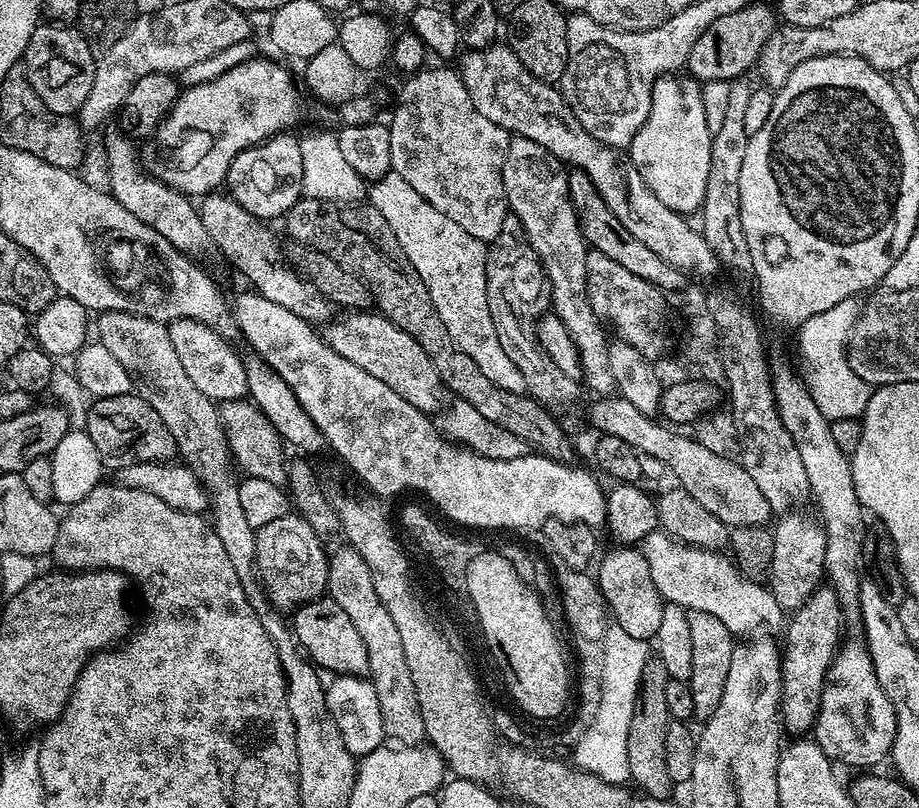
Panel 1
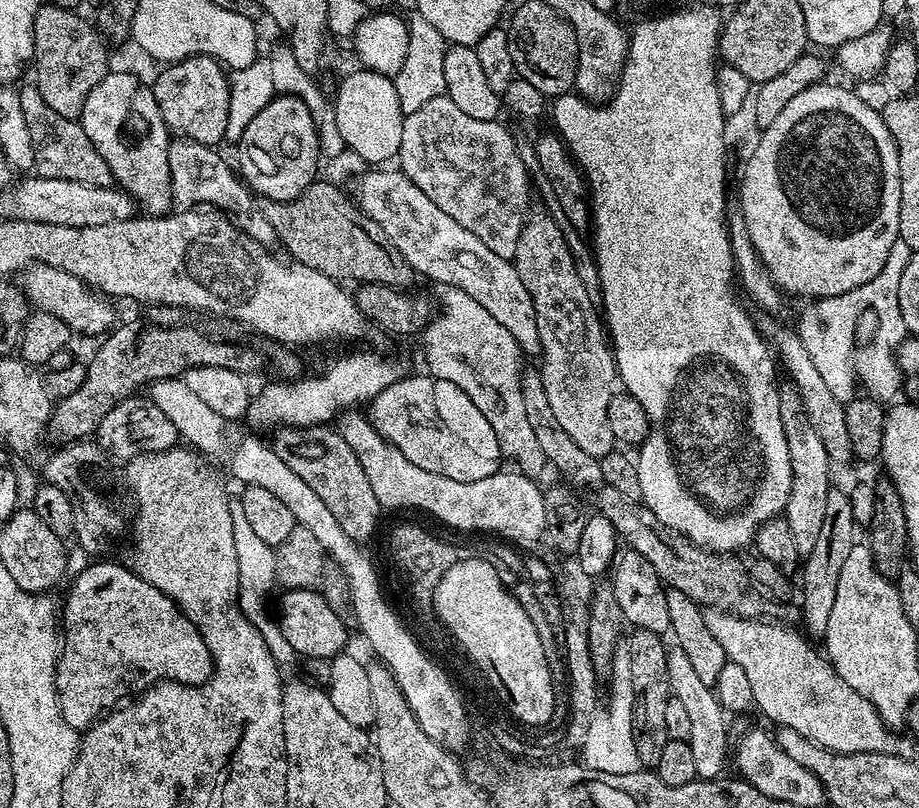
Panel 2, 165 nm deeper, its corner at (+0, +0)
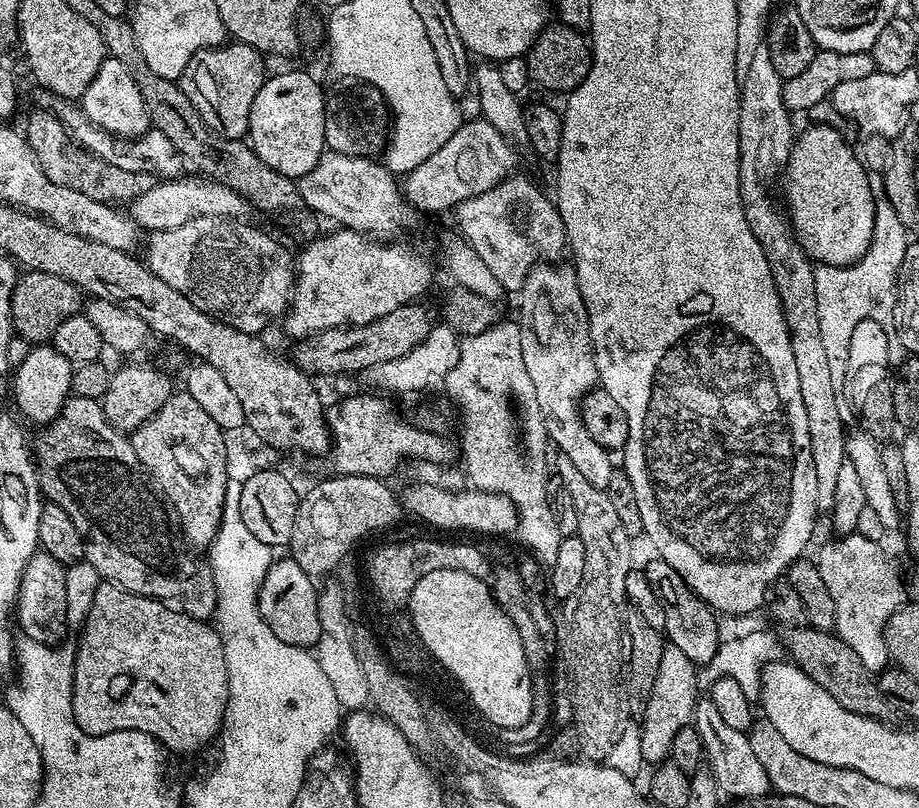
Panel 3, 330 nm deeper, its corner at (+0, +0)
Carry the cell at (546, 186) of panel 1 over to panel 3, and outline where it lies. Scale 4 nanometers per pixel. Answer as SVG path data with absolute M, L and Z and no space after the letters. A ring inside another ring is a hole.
M541 262L532 267L528 271L528 277L523 286L521 286L518 293L518 299L520 299L520 317L518 317L518 323L520 326L520 333L522 334L522 358L526 361L526 370L530 374L530 382L535 390L535 400L539 406L540 414L542 416L543 424L545 426L547 439L554 445L556 444L558 451L563 457L572 462L572 465L581 472L594 487L607 489L610 474L614 471L614 464L610 460L611 453L590 436L590 432L586 430L584 420L580 416L580 403L584 397L593 391L598 384L600 375L598 374L598 366L596 365L596 355L592 349L592 339L590 338L590 322L588 321L588 315L586 314L586 306L582 302L582 290L578 290L578 278L576 277L576 270L568 262Z

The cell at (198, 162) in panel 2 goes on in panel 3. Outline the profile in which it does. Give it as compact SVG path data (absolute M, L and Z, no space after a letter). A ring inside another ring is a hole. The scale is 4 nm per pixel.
M59 98L51 101L51 111L63 122L64 127L72 133L73 140L80 147L92 152L98 158L110 162L110 166L118 166L120 170L130 170L131 172L147 172L153 178L160 180L175 180L183 177L186 170L186 161L179 152L176 151L174 142L162 134L162 130L151 127L136 139L122 139L113 136L105 129L100 129L88 120L87 115L79 103Z

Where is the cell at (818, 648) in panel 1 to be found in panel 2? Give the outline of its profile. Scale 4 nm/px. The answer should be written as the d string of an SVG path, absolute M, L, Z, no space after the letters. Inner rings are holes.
M829 487L826 494L826 515L822 521L822 530L818 534L818 542L814 542L814 550L806 554L802 564L804 572L804 604L802 603L802 624L808 627L807 635L822 638L826 634L826 626L830 626L830 614L834 610L834 598L838 598L838 574L842 574L842 565L846 562L850 550L858 542L858 525L851 508L849 493L843 488Z

